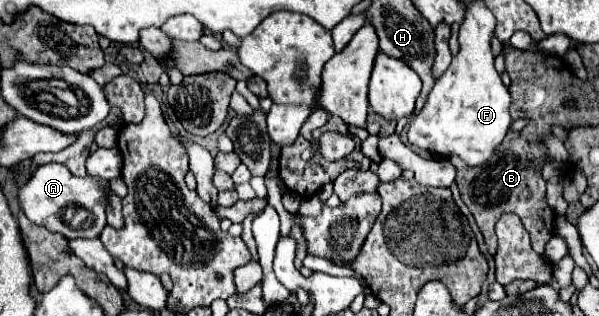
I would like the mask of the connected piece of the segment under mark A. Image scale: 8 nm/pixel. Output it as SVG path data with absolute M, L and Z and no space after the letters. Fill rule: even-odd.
M44 164L40 166L34 176L18 188L18 204L26 218L34 224L40 224L48 228L50 232L58 232L62 236L70 238L96 238L100 236L102 228L106 226L106 214L104 214L104 204L106 204L106 190L98 188L98 184L92 178L76 178L64 164ZM76 206L80 210L86 210L86 216L66 216L68 208Z

